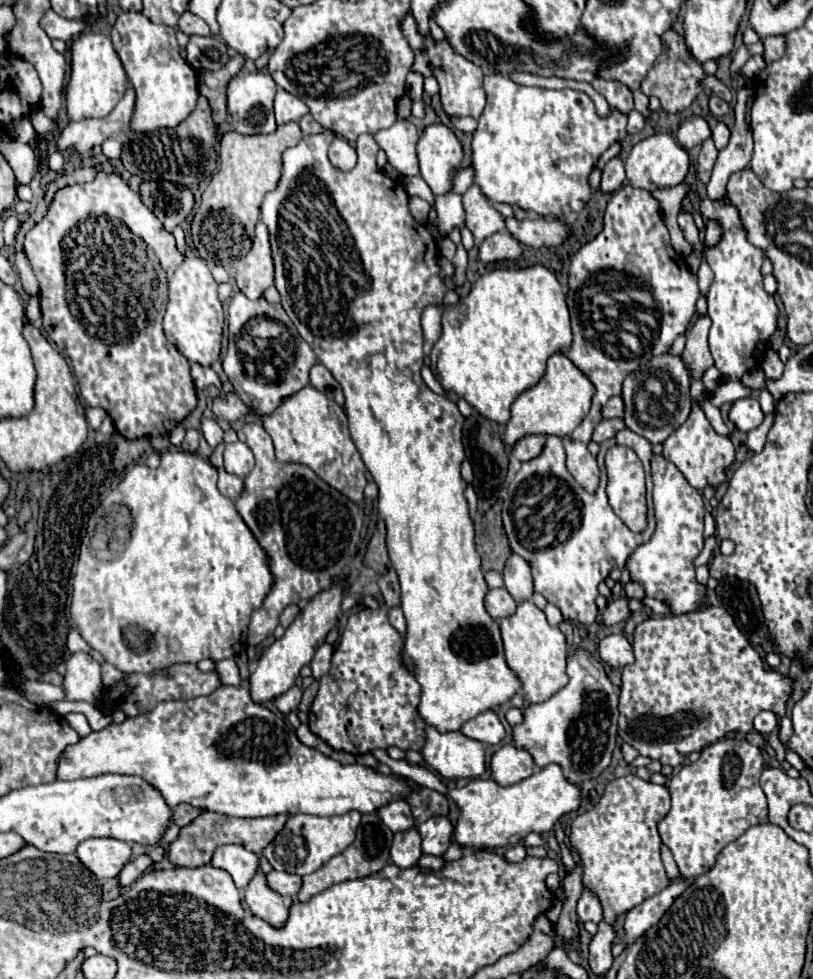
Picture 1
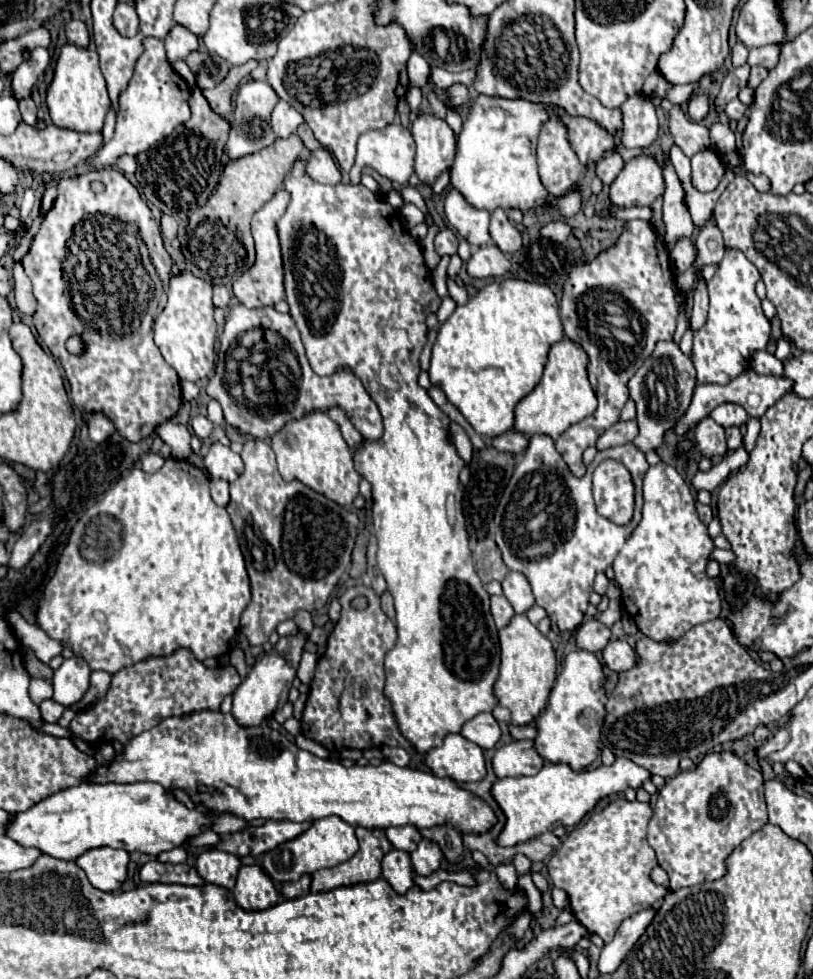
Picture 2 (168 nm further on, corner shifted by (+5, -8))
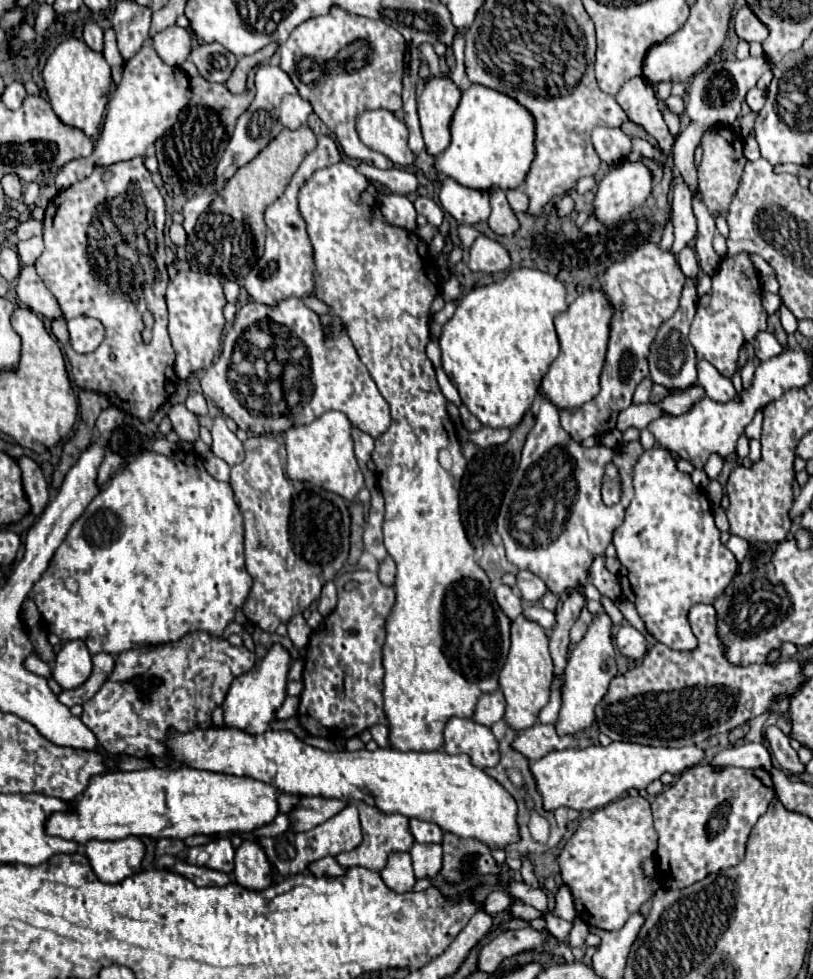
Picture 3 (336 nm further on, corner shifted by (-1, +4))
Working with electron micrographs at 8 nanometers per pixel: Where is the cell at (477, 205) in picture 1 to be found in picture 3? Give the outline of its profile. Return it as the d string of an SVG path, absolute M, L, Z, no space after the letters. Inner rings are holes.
M449 178L441 184L439 202L459 224L477 224L489 218L489 194L465 188Z

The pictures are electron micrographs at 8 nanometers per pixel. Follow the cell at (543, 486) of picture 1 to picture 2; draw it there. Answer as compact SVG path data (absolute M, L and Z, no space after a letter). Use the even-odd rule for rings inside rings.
M531 436L527 452L519 458L515 472L503 490L491 524L491 532L503 554L503 562L509 570L521 572L527 578L533 588L535 604L547 610L547 616L559 626L561 632L573 632L579 628L589 606L595 574L605 572L613 564L619 548L641 522L641 490L637 490L637 508L631 524L617 526L597 514L591 494L591 474L605 458L621 460L631 472L633 484L643 484L649 464L645 454L633 442L599 450L595 460L589 464L587 474L583 478L575 478L571 476L567 464L563 464L563 458L555 450L549 436ZM537 502L545 504L545 524L541 524L541 528L531 528L531 520L535 518L531 510Z

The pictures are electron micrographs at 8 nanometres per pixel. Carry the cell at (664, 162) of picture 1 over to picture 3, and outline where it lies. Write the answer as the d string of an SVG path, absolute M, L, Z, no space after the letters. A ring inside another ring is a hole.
M621 162L609 170L609 174L599 182L599 188L593 198L593 216L603 224L603 226L615 226L623 216L627 216L633 208L641 206L647 196L651 194L651 182L653 176L649 168L643 162Z

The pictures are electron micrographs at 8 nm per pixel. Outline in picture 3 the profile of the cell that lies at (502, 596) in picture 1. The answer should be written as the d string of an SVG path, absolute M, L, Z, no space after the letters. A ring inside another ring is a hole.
M505 584L497 586L497 590L495 590L495 598L497 598L497 604L501 606L501 610L503 610L511 620L515 620L515 618L523 612L519 594L517 594L513 588L505 586Z

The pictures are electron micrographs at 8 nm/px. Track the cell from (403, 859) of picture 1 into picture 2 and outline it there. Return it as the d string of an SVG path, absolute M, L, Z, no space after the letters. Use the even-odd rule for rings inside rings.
M393 848L391 852L385 854L381 868L383 868L383 878L397 892L407 892L413 886L413 868L411 868L409 852Z

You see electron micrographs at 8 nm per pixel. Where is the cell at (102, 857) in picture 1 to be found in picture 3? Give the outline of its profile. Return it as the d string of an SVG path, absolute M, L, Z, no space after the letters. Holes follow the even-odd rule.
M137 836L121 840L91 840L85 846L85 856L101 882L117 884L141 870L145 846Z

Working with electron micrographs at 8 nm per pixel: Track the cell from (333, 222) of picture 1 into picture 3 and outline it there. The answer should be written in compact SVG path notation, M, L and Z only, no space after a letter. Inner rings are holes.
M339 162L325 170L317 170L305 182L299 194L299 208L313 244L317 298L331 306L331 314L323 320L329 322L333 316L343 320L361 362L391 408L391 426L375 440L373 450L373 462L377 466L379 486L387 508L383 522L385 548L397 564L393 586L397 600L385 622L383 710L389 720L389 744L393 750L429 752L443 746L443 728L449 718L471 718L477 698L499 688L499 672L509 652L511 620L495 602L491 582L485 570L475 562L475 550L469 544L459 518L459 482L465 472L465 458L453 422L445 410L447 400L439 390L433 364L425 356L425 346L429 342L429 308L439 292L435 264L427 244L413 232L385 224L379 208L373 220L367 218L369 206L359 200L359 194L367 184L369 180L351 164ZM411 334L419 336L419 348L407 344ZM443 448L451 452L451 472L441 468L437 460L437 454Z

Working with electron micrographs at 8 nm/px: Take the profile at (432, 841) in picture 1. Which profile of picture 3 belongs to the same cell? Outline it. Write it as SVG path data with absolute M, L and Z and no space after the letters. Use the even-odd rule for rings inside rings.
M413 844L411 862L415 878L435 878L441 870L441 846L439 844Z

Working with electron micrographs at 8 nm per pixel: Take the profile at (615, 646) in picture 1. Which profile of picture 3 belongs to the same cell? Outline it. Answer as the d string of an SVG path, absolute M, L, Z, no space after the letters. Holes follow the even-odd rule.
M629 624L619 628L619 632L615 636L615 642L617 642L621 654L627 656L627 658L633 658L633 660L643 658L645 652L647 652L645 636L639 630L635 630L633 626L629 626Z

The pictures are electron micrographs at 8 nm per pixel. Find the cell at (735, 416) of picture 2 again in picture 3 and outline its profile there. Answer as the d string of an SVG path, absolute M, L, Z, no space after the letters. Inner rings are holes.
M707 360L697 362L697 384L705 390L705 394L711 400L717 400L717 402L725 402L735 396L735 388L733 388L731 380L721 376L717 372L717 368L713 364L709 364Z

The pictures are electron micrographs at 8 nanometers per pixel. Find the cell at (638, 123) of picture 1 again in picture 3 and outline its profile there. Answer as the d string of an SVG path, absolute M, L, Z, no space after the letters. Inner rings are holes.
M597 126L593 128L593 146L599 154L599 158L603 162L607 162L609 166L617 166L621 164L631 148L631 138L627 134L621 132L621 128L605 128L605 126Z

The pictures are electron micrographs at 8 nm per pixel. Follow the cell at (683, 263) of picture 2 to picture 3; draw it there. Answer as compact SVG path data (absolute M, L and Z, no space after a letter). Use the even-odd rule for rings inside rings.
M683 248L677 256L679 260L679 268L683 272L685 278L693 280L697 284L697 276L699 276L699 264L697 264L697 258L695 258L695 252L691 248Z

